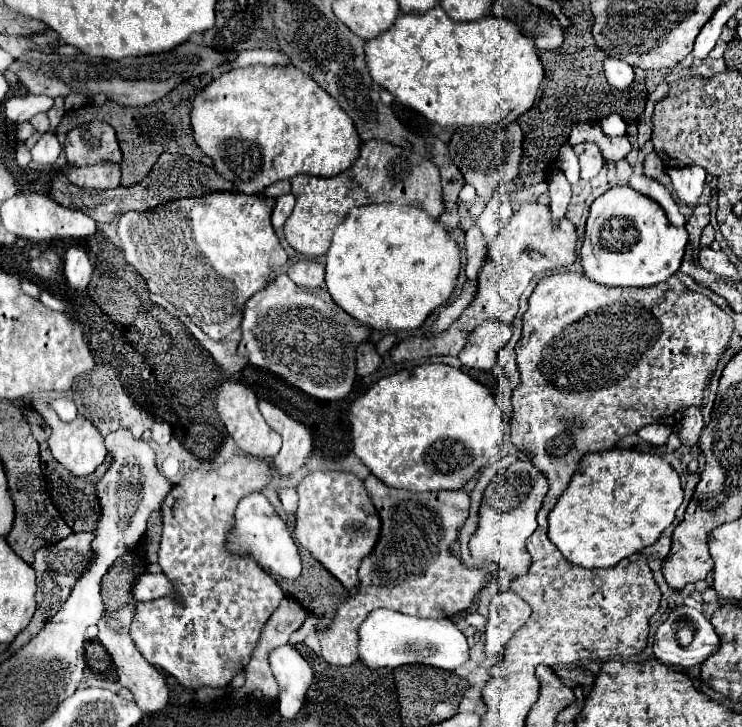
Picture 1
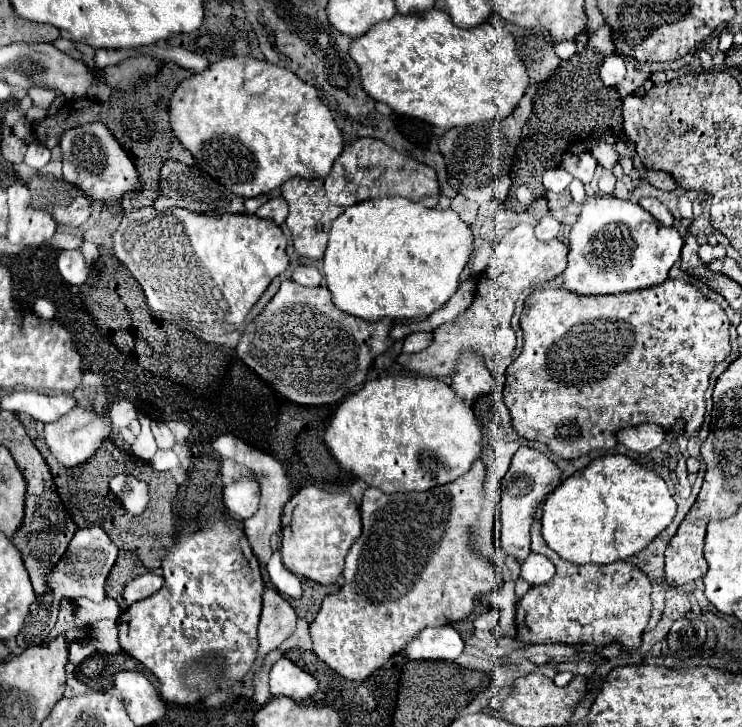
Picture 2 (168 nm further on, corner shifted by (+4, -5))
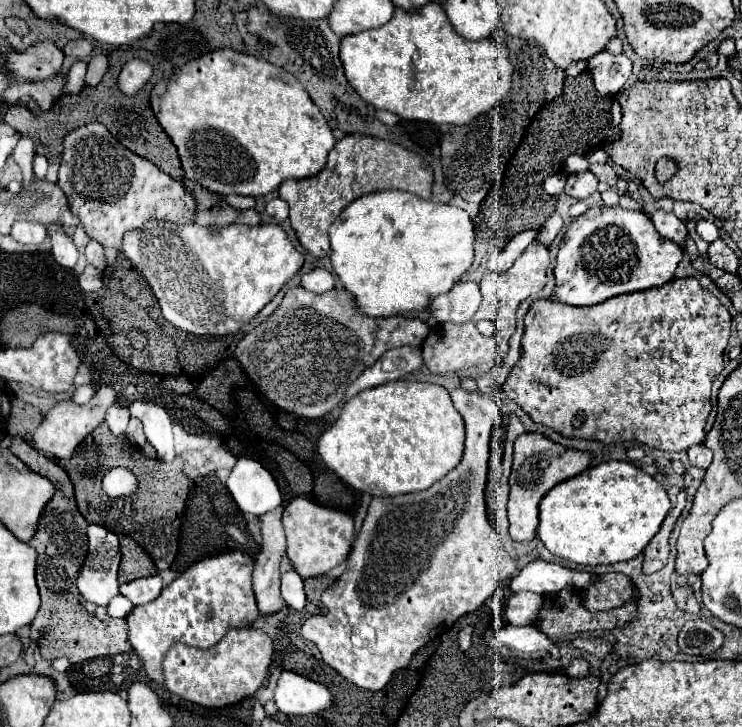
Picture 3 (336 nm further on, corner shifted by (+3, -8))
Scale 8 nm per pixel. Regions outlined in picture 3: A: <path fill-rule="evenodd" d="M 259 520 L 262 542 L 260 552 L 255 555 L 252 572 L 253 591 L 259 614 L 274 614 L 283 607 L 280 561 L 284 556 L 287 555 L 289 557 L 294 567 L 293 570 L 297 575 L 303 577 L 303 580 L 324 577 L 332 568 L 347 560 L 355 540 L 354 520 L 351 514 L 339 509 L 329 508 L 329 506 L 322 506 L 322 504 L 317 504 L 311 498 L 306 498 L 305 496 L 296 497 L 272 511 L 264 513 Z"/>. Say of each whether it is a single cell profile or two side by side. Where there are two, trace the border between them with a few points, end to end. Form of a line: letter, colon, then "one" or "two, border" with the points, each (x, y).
A: two, border (283, 505), (281, 521), (286, 538), (287, 554)

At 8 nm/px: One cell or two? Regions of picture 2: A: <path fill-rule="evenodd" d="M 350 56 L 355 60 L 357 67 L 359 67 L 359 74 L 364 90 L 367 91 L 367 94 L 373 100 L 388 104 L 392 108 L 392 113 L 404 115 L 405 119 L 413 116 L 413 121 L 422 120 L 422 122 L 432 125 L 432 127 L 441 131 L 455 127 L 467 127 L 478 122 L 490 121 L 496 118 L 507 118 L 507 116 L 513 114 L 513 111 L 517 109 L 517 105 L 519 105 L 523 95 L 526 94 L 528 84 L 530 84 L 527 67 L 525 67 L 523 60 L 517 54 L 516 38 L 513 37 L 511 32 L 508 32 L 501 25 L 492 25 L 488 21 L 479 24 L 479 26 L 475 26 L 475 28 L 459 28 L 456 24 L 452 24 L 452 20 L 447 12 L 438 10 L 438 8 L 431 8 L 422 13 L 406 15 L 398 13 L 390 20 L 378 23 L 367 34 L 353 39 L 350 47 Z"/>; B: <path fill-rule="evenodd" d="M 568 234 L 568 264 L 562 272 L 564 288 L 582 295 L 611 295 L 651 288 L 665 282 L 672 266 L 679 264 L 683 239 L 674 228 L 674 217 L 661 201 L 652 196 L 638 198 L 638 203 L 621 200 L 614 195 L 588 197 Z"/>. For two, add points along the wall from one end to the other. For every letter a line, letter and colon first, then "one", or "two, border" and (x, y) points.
A: one
B: two, border (637, 203), (663, 225), (671, 226)

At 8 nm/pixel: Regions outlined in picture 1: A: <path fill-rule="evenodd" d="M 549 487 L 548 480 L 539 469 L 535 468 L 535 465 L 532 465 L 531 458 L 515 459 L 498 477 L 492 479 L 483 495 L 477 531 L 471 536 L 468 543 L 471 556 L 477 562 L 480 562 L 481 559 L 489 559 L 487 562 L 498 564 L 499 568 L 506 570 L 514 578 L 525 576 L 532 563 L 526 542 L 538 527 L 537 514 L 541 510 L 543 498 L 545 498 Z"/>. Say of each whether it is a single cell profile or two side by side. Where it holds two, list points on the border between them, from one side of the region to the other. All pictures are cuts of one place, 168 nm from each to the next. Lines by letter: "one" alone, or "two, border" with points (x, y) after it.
A: one

